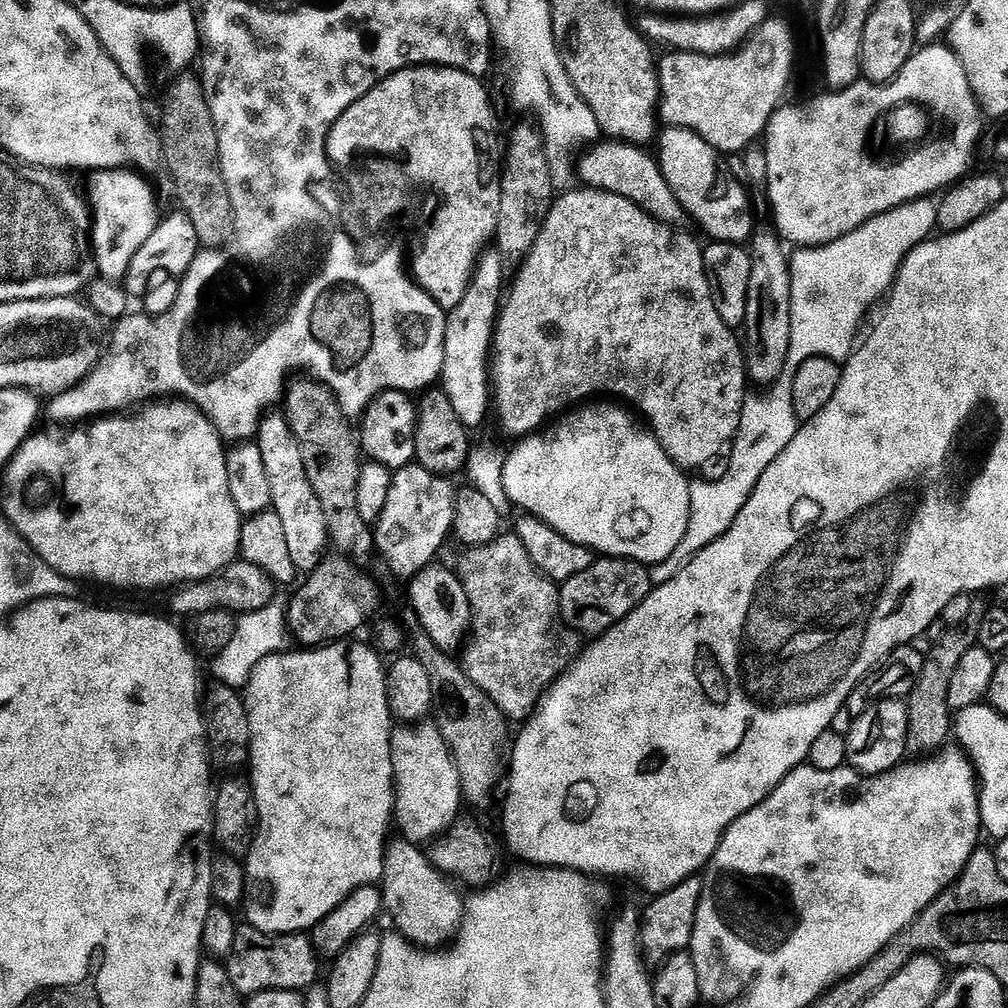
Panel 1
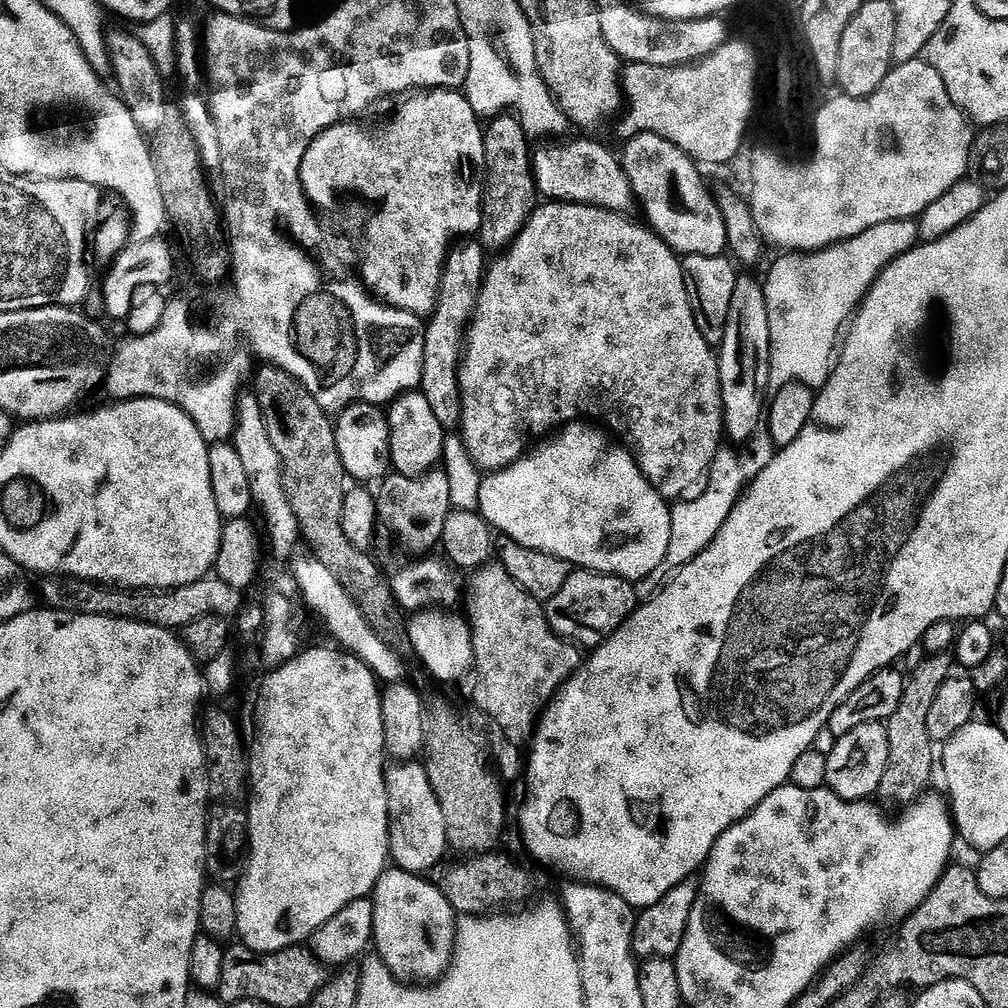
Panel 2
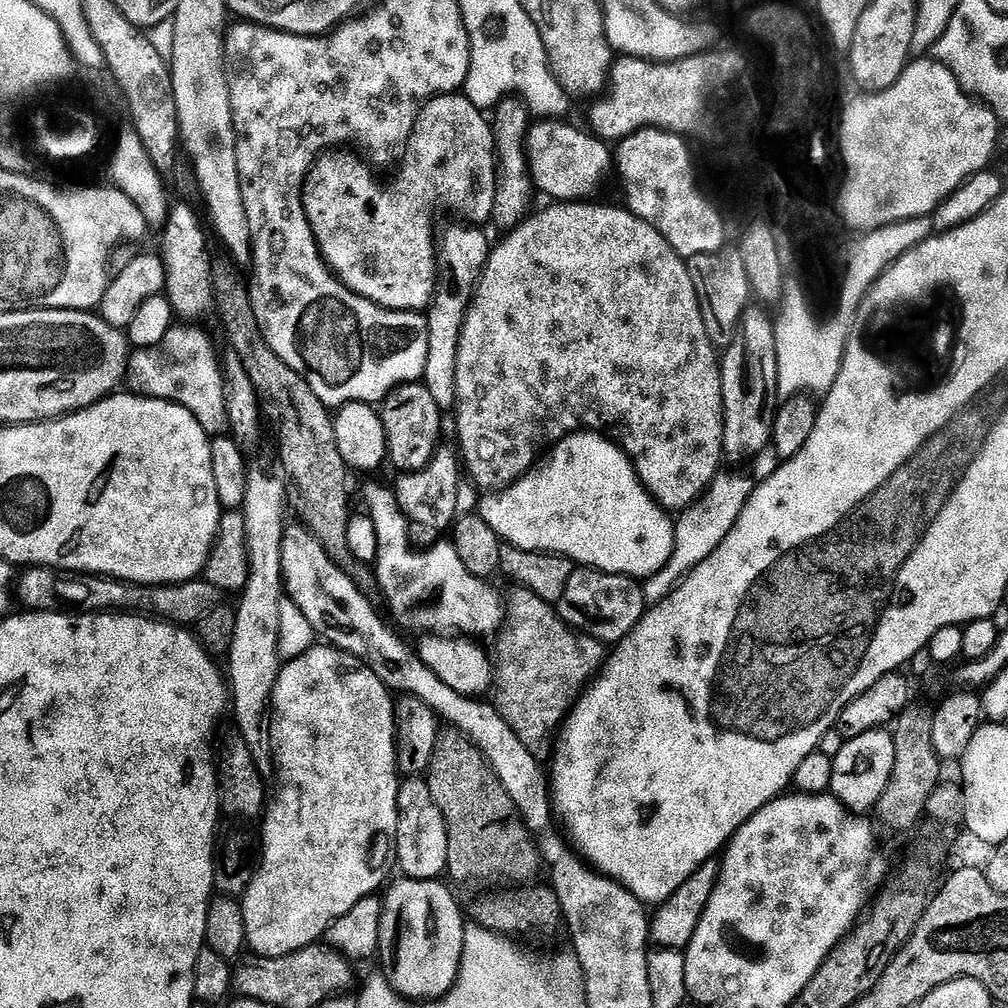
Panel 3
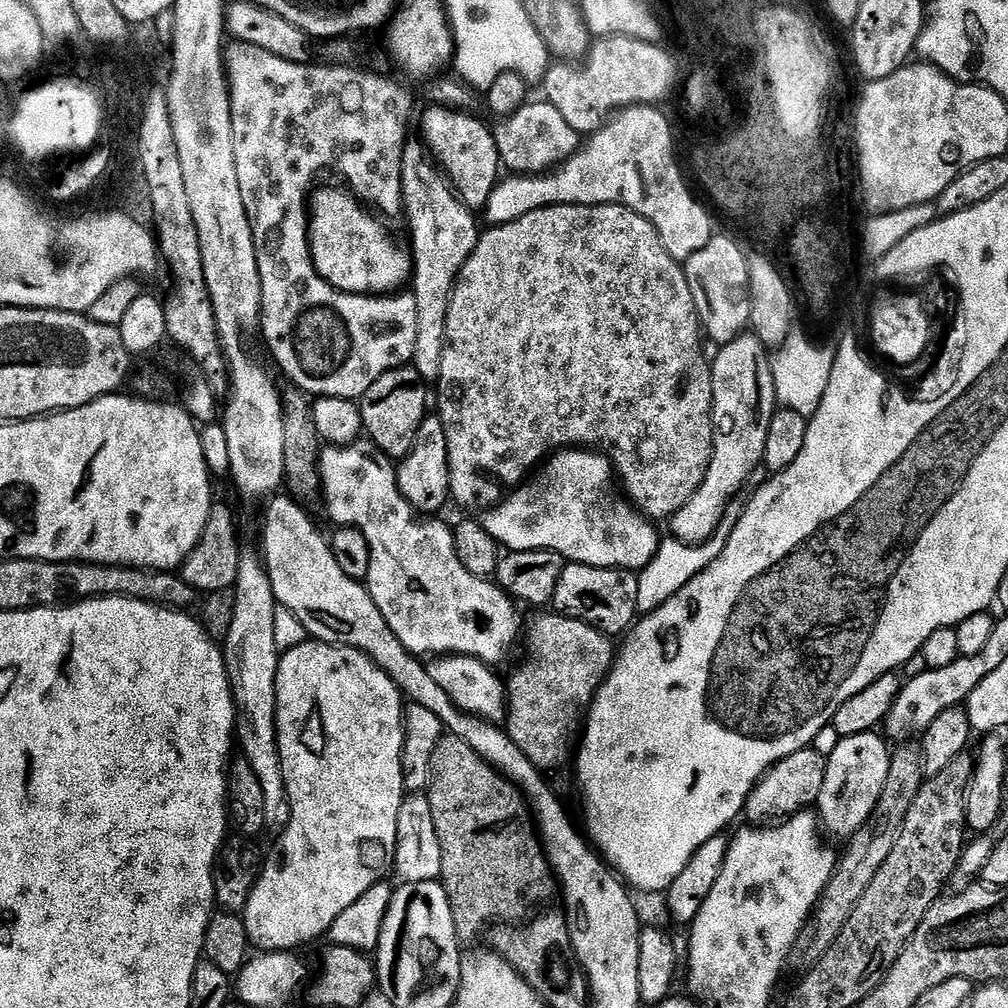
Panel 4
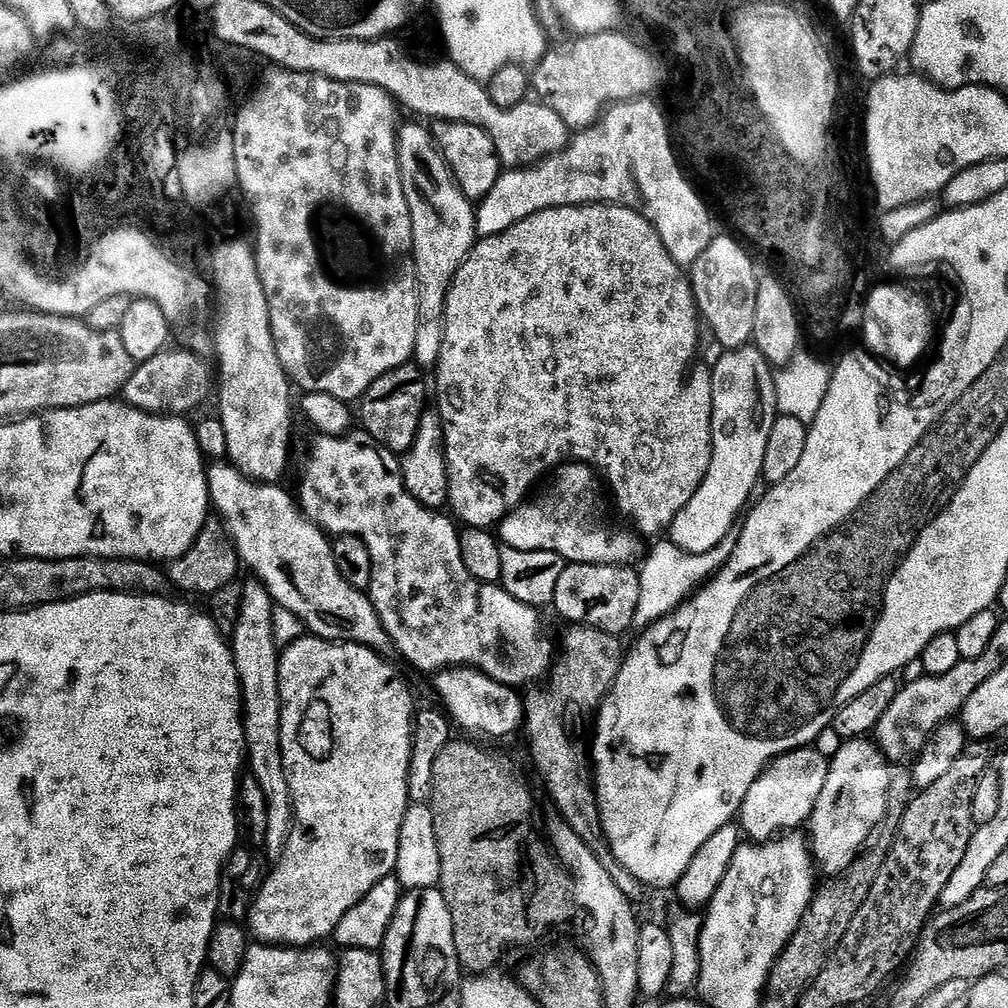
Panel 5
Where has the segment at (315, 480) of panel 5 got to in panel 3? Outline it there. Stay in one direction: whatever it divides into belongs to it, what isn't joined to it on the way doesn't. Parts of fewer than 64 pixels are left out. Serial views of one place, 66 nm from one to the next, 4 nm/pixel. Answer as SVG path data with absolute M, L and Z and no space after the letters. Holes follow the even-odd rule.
M384 488L370 489L366 512L378 538L374 571L380 581L380 596L406 631L457 638L495 637L501 631L506 604L488 585L491 583L472 576L462 566L462 558L458 558L451 542L433 548L415 548L408 537L410 521L389 489L388 492Z

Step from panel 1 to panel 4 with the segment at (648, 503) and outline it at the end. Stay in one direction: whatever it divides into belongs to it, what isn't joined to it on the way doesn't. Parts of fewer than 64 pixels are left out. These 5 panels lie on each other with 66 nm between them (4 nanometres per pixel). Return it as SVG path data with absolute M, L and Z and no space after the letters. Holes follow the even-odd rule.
M561 450L537 474L536 478L531 477L502 503L485 513L482 523L497 544L514 552L529 552L532 549L559 552L565 561L591 568L641 570L647 567L659 549L662 536L656 533L657 525L649 522L643 512L633 507L623 495L616 496L612 489L614 469L607 456L594 450Z

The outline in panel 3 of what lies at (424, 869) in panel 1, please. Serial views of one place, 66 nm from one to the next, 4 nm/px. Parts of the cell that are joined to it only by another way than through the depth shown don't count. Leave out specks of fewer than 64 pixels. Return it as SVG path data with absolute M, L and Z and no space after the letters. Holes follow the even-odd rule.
M400 878L389 890L388 897L383 897L378 961L384 967L382 974L388 979L388 985L406 1000L441 1000L458 978L466 919L451 890L440 880Z

